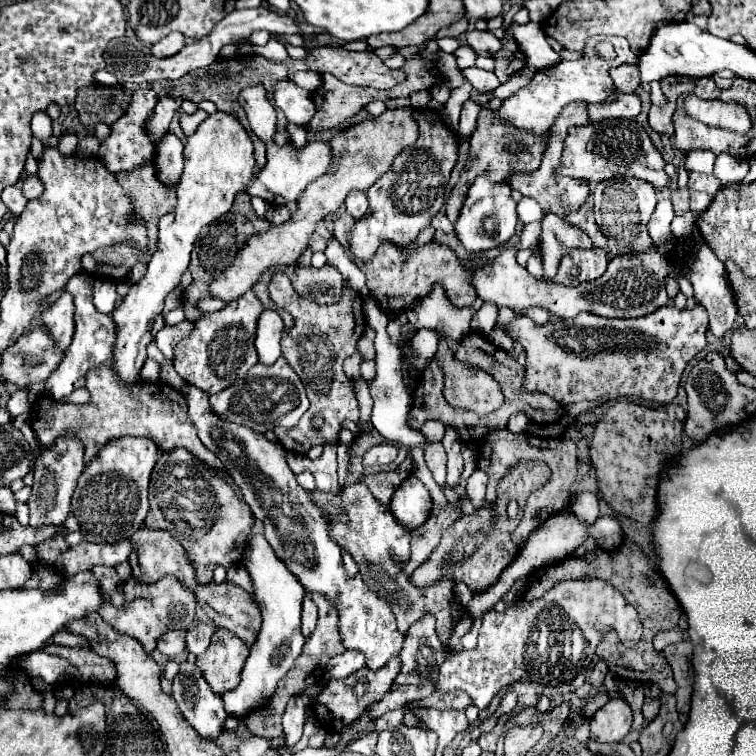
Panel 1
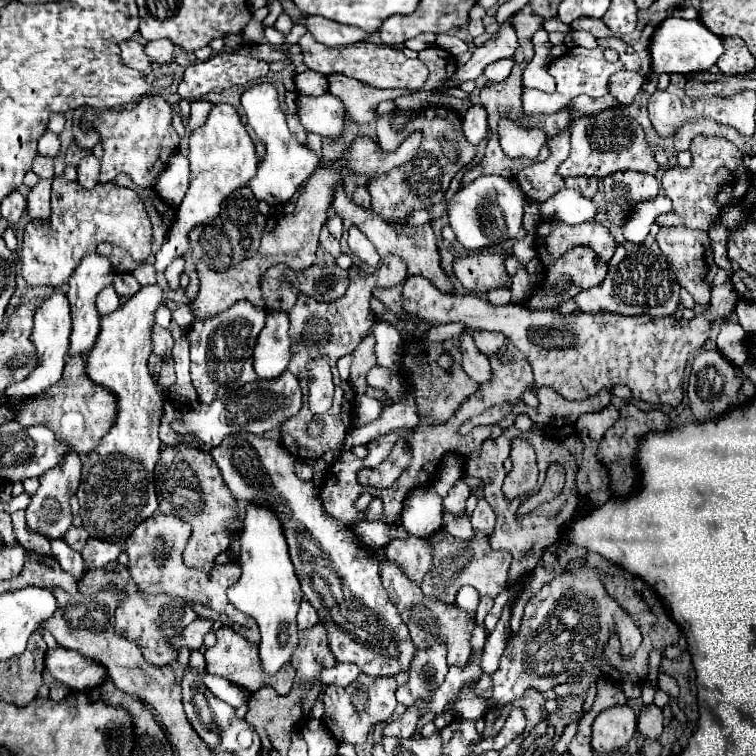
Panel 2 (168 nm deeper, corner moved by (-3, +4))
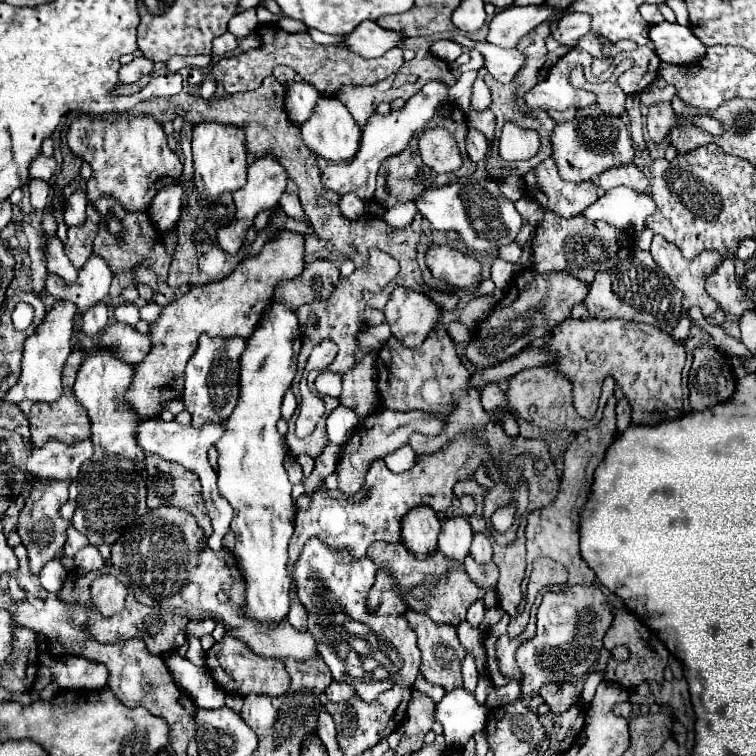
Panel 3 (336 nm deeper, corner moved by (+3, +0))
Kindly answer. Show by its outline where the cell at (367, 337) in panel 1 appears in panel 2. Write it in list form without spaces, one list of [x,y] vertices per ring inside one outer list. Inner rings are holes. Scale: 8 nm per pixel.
[[[365,337],[359,347],[353,351],[353,363],[351,363],[351,375],[349,375],[349,383],[353,385],[355,393],[361,395],[367,389],[367,381],[365,375],[367,371],[375,365],[375,339],[373,337]]]

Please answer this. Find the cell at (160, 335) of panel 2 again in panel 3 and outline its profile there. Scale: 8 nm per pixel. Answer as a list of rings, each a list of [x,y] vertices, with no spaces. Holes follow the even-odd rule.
[[[111,323],[105,327],[95,349],[109,349],[117,359],[135,365],[147,355],[151,341],[147,339],[147,333],[137,333],[131,325]]]

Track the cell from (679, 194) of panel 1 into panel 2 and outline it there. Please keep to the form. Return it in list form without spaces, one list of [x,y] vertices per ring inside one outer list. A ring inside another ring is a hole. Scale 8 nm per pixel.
[[[695,137],[691,143],[693,161],[687,169],[683,167],[671,167],[663,173],[661,187],[665,195],[673,201],[673,211],[669,215],[663,215],[659,221],[661,225],[683,225],[689,229],[701,229],[707,231],[713,221],[719,217],[723,205],[731,203],[745,195],[747,187],[753,181],[753,175],[741,165],[741,153],[733,143],[729,143],[725,137]]]

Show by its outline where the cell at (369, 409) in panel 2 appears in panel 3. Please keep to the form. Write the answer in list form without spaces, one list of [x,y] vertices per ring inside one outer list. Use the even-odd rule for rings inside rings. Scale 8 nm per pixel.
[[[337,407],[327,417],[327,439],[335,445],[347,443],[347,439],[351,439],[351,431],[355,431],[357,421],[359,419],[353,411],[347,411],[345,407]]]

